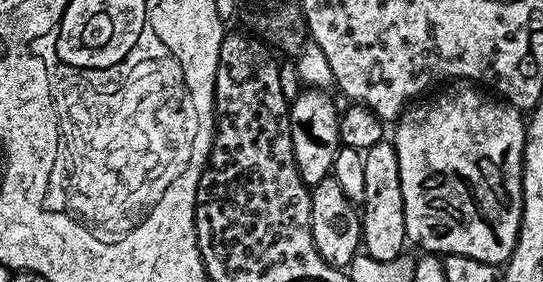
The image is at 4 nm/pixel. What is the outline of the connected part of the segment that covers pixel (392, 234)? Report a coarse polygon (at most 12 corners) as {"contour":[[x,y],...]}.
{"contour":[[396,148],[363,152],[362,247],[378,261],[406,247]]}

